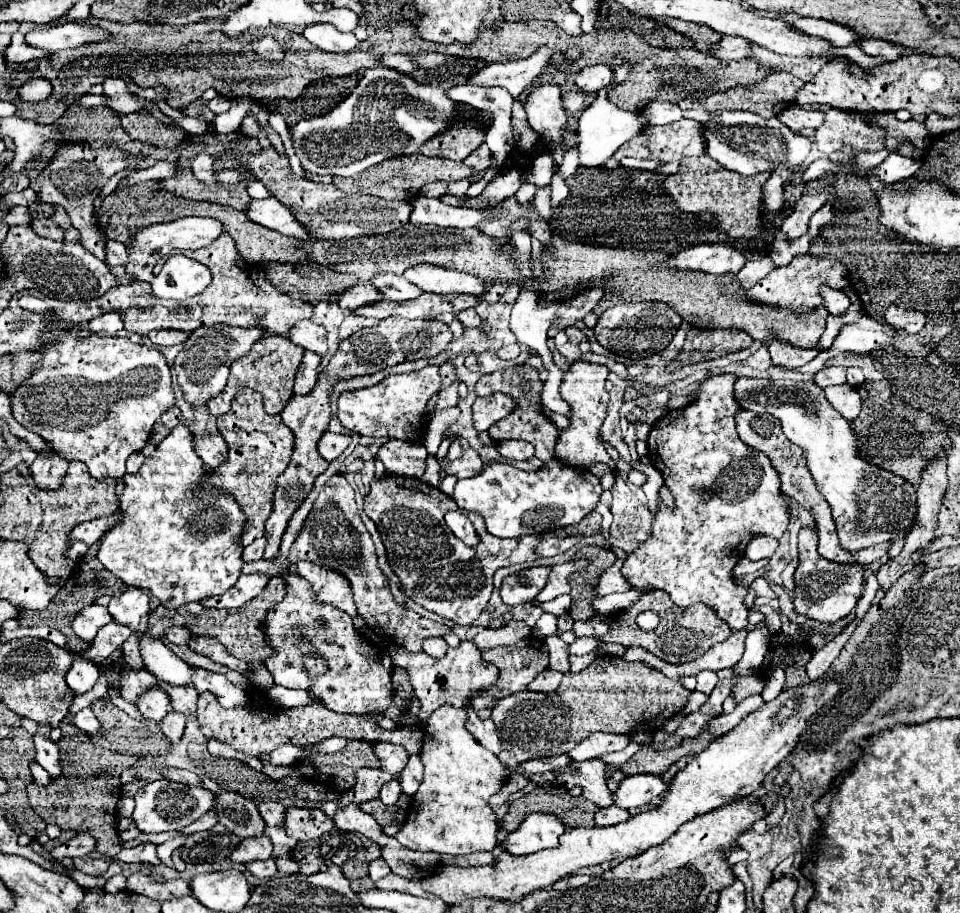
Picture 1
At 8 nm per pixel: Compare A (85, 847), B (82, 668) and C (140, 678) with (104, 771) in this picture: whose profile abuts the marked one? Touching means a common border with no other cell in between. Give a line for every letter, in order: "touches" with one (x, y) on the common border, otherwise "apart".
A: touches (91, 835)
B: apart
C: apart

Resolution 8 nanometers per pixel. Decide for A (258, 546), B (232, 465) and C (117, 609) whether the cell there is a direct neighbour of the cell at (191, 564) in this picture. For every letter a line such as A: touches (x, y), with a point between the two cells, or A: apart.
A: touches (241, 555)
B: touches (235, 499)
C: touches (139, 588)

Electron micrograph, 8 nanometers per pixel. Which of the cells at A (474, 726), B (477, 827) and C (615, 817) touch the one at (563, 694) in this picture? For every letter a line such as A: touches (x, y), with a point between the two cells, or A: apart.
A: touches (498, 734)
B: touches (503, 764)
C: apart

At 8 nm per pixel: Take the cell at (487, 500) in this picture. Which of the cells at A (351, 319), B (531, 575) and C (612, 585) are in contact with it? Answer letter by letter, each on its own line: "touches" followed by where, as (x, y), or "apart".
A: apart
B: apart
C: apart

